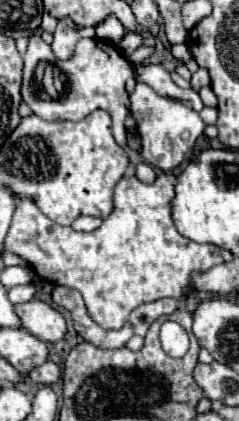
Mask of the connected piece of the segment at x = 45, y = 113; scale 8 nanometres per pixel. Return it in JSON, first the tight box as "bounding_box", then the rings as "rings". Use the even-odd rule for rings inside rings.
{"bounding_box":[21,34,135,146],"rings":[[[39,34],[29,38],[29,48],[25,52],[25,68],[23,68],[23,88],[21,96],[29,104],[29,108],[43,120],[81,120],[89,116],[93,110],[105,110],[111,116],[111,130],[113,138],[119,146],[127,146],[127,132],[123,126],[125,116],[129,114],[129,90],[135,86],[135,70],[133,64],[123,56],[119,48],[111,48],[109,42],[101,42],[99,38],[81,38],[73,52],[73,58],[59,60],[55,58],[51,46],[43,42]],[[39,62],[51,62],[59,66],[69,78],[69,90],[65,100],[41,100],[33,94],[31,82],[35,76],[35,68]]]}

